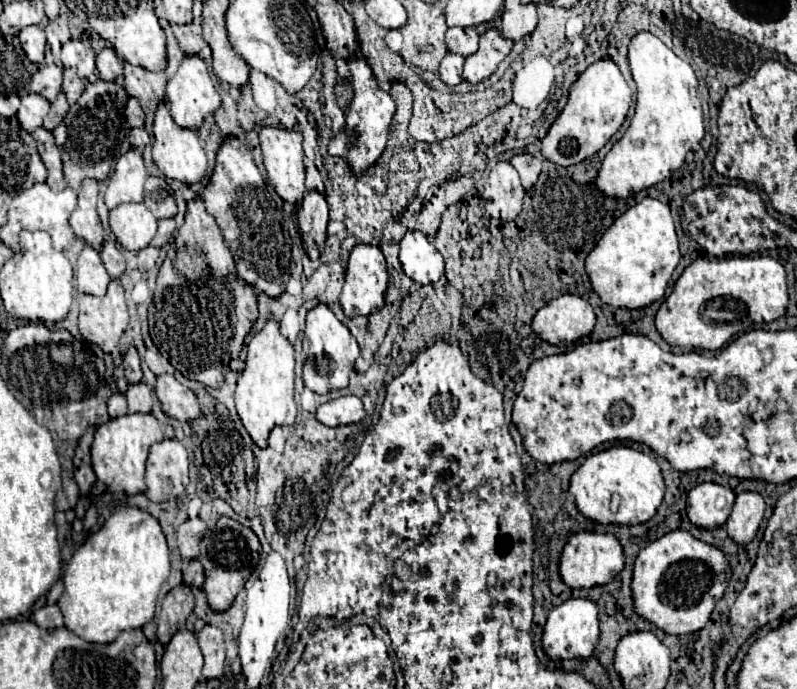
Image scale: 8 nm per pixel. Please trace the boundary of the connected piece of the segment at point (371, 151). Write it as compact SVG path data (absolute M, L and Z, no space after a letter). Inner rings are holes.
M360 54L352 56L348 60L348 68L352 74L352 86L354 86L354 100L350 108L346 110L346 128L338 138L332 138L328 144L328 152L332 156L344 156L346 162L352 166L356 174L362 174L362 170L368 170L374 166L376 158L386 148L388 140L388 126L394 116L394 100L388 92L380 90L376 84L376 76L368 64L368 60Z

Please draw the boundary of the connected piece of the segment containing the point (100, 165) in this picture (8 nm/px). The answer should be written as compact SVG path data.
M96 80L88 84L84 94L78 98L76 106L72 106L64 118L64 130L58 134L54 130L56 144L60 142L62 164L64 164L64 180L72 190L80 190L80 182L86 178L94 178L98 182L106 180L118 152L120 144L126 138L126 118L124 106L128 102L128 94L118 82L104 82Z

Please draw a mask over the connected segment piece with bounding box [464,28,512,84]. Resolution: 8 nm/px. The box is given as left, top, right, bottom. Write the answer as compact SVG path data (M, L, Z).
M496 28L486 30L480 36L480 46L476 54L470 54L464 64L464 80L478 84L484 78L488 78L496 66L504 60L504 56L510 52L512 40L502 38L502 34Z

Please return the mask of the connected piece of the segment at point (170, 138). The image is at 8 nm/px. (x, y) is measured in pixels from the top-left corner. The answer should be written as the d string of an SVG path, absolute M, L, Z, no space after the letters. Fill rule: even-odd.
M164 102L158 104L156 108L156 114L154 114L154 126L152 126L152 132L154 132L154 142L152 142L152 158L154 158L154 164L160 168L160 172L166 176L166 178L174 178L174 180L180 180L184 184L192 184L192 182L198 182L202 180L202 176L206 174L206 154L200 146L200 140L196 136L194 130L190 128L180 128L172 116L170 116L170 110Z

